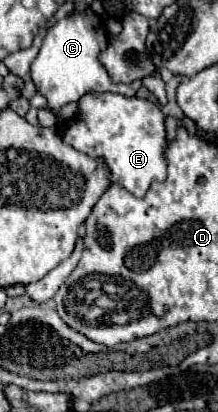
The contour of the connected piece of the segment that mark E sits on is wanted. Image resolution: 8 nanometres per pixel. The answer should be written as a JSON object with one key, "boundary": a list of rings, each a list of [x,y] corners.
{"boundary":[[[101,93],[101,95],[85,95],[79,101],[79,115],[69,121],[67,127],[59,129],[59,135],[65,143],[73,145],[77,151],[83,151],[91,157],[103,157],[111,169],[111,181],[125,187],[137,197],[143,197],[153,181],[165,179],[165,123],[161,109],[147,99],[141,97],[123,97],[115,93]]]}

